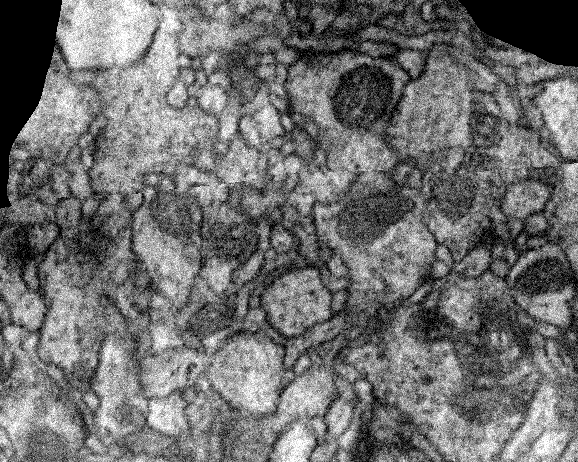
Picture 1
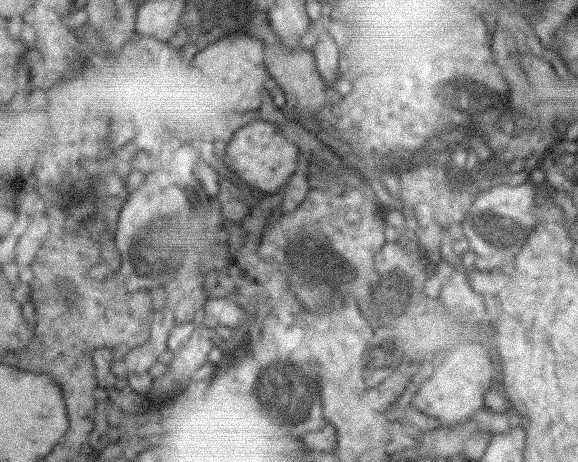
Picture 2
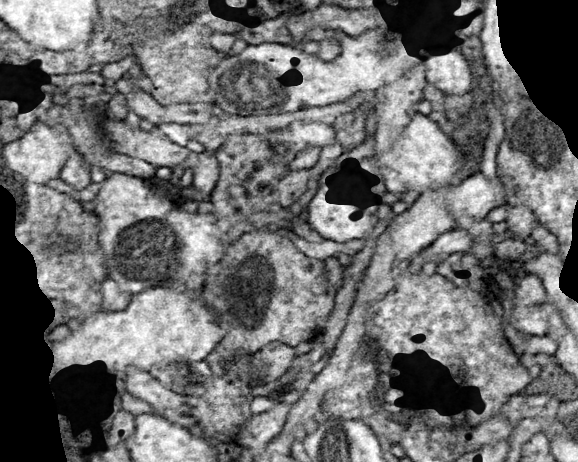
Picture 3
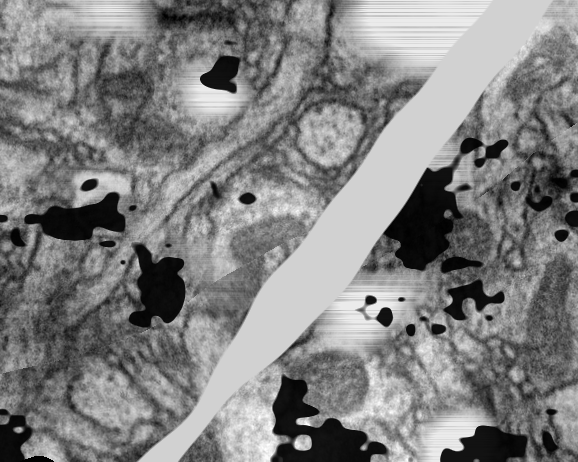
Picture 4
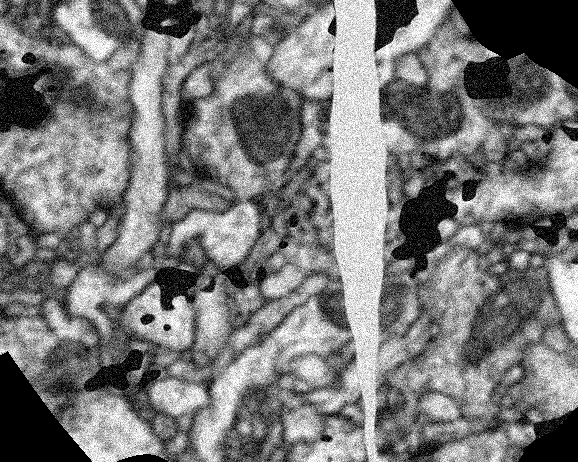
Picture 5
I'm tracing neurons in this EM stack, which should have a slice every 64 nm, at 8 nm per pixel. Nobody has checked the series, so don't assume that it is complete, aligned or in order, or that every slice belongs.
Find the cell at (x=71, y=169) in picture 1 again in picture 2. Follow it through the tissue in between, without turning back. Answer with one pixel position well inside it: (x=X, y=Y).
(x=26, y=250)

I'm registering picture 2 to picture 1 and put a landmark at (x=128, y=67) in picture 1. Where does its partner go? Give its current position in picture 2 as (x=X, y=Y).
(x=48, y=377)

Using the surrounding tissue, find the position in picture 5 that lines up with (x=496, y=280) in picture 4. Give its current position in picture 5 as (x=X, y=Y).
(x=435, y=302)

